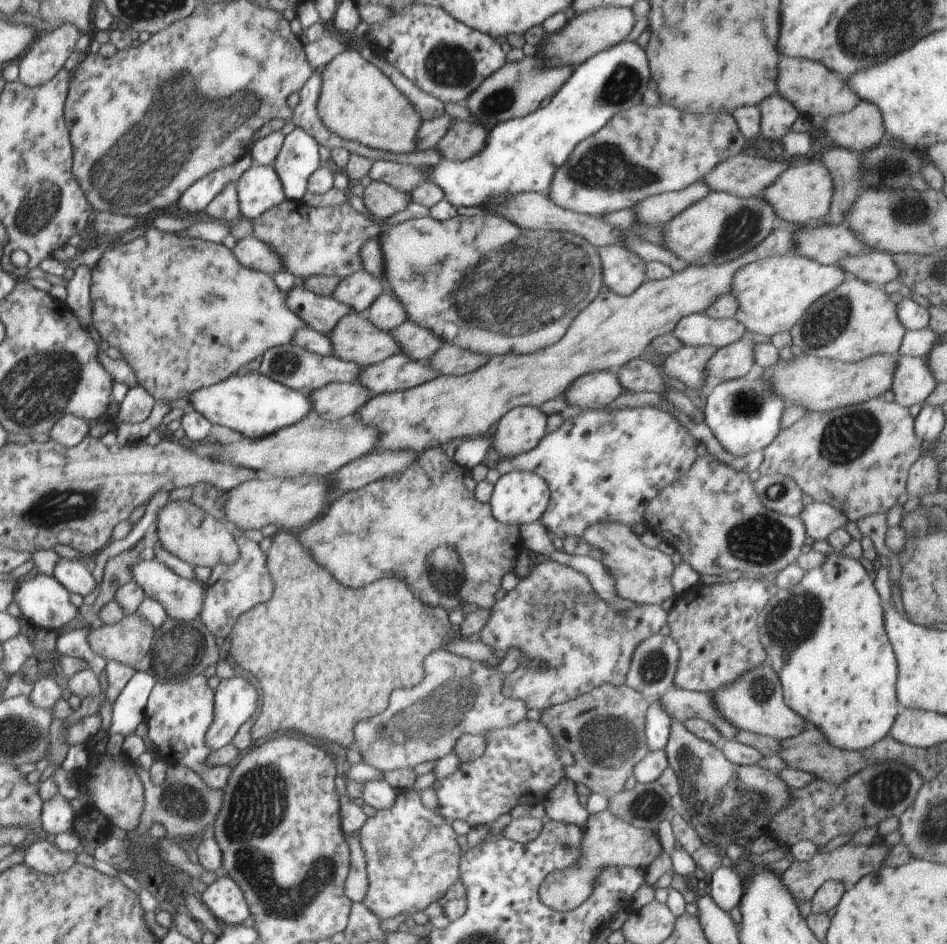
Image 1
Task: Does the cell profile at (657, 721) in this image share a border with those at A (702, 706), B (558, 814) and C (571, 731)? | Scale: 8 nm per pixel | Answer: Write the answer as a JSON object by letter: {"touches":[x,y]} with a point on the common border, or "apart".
{"A":{"touches":[664,709]},"B":"apart","C":{"touches":[644,728]}}

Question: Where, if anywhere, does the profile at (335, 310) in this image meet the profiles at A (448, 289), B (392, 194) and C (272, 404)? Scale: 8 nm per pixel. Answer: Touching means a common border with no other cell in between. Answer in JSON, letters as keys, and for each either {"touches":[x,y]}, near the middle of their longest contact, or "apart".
{"A":"apart","B":"apart","C":"apart"}

